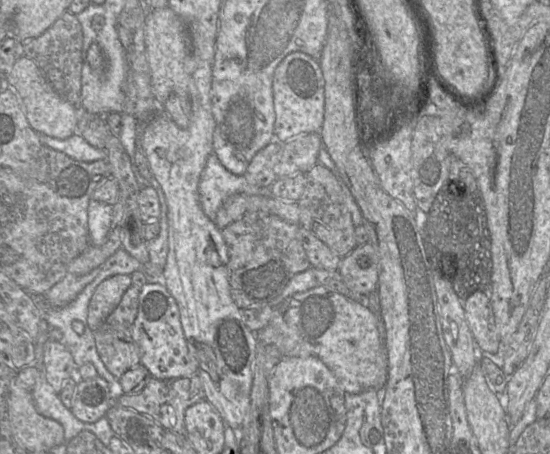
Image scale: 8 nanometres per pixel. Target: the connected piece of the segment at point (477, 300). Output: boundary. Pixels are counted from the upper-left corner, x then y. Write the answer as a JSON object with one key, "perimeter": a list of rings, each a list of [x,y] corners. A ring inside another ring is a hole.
{"perimeter":[[[482,291],[471,293],[463,300],[465,317],[478,347],[483,353],[497,353],[501,338],[496,329],[489,297]]]}

